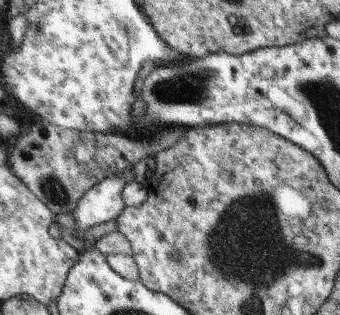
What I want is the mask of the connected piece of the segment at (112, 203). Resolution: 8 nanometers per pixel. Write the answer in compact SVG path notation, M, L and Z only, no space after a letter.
M107 178L87 190L74 212L71 212L75 220L75 229L78 232L86 232L94 226L116 220L125 210L125 202L122 200L123 188L126 182L119 178Z

